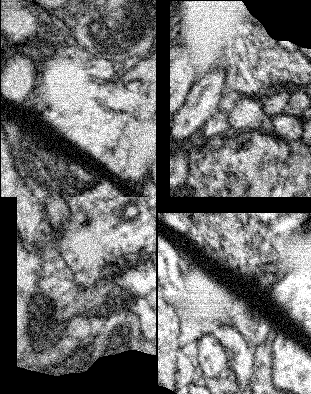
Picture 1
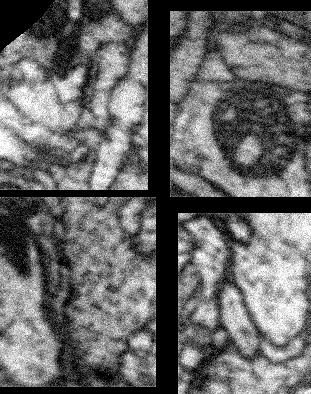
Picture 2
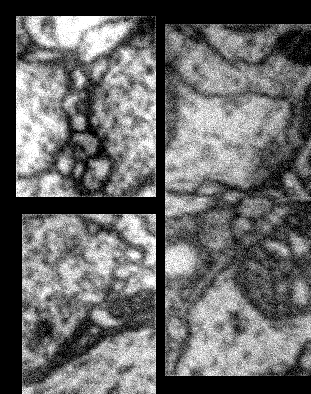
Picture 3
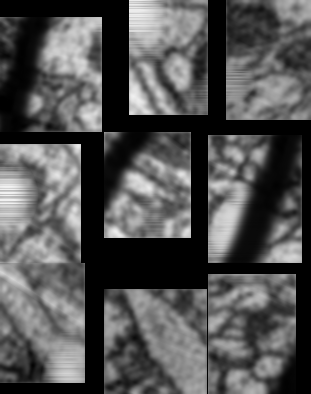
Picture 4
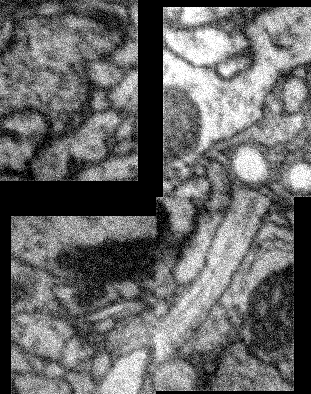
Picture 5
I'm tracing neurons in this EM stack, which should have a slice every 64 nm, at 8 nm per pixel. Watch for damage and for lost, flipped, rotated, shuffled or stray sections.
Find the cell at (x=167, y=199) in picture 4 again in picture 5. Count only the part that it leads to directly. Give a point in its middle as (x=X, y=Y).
(x=117, y=309)

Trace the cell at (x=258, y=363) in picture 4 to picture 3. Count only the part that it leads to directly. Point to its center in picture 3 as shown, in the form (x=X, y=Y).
(x=88, y=142)

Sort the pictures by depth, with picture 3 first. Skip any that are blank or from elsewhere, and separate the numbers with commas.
3, 1, 2, 5, 4

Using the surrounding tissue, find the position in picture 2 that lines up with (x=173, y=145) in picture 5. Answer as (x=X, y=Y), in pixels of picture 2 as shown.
(x=276, y=125)

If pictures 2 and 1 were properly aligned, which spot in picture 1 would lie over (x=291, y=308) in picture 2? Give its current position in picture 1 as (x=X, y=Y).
(x=150, y=70)

